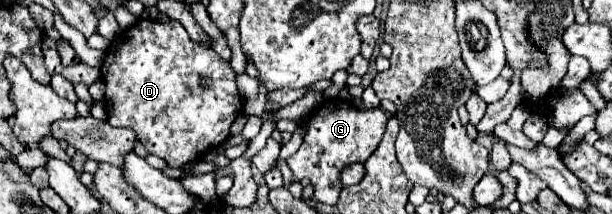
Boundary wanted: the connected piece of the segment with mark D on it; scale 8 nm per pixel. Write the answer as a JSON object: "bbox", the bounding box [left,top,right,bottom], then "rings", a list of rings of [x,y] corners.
{"bbox":[100,20,244,168],"rings":[[[154,20],[136,22],[110,44],[100,70],[106,84],[106,122],[110,126],[134,130],[138,142],[142,142],[150,154],[164,158],[170,168],[196,160],[208,148],[224,144],[230,136],[232,122],[244,108],[244,98],[238,92],[236,72],[232,66],[212,48],[192,42],[184,26],[176,20],[168,20],[164,24]]]}

